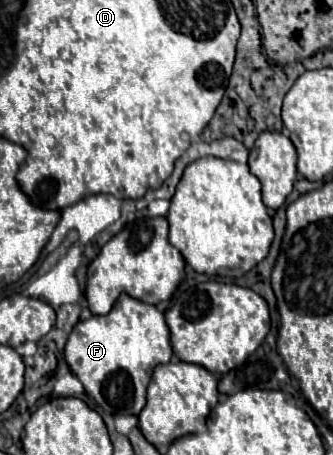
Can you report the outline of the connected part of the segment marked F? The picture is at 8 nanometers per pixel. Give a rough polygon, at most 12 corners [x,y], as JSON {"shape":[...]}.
{"shape":[[121,294],[65,360],[111,414],[137,416],[173,350],[163,312]]}

